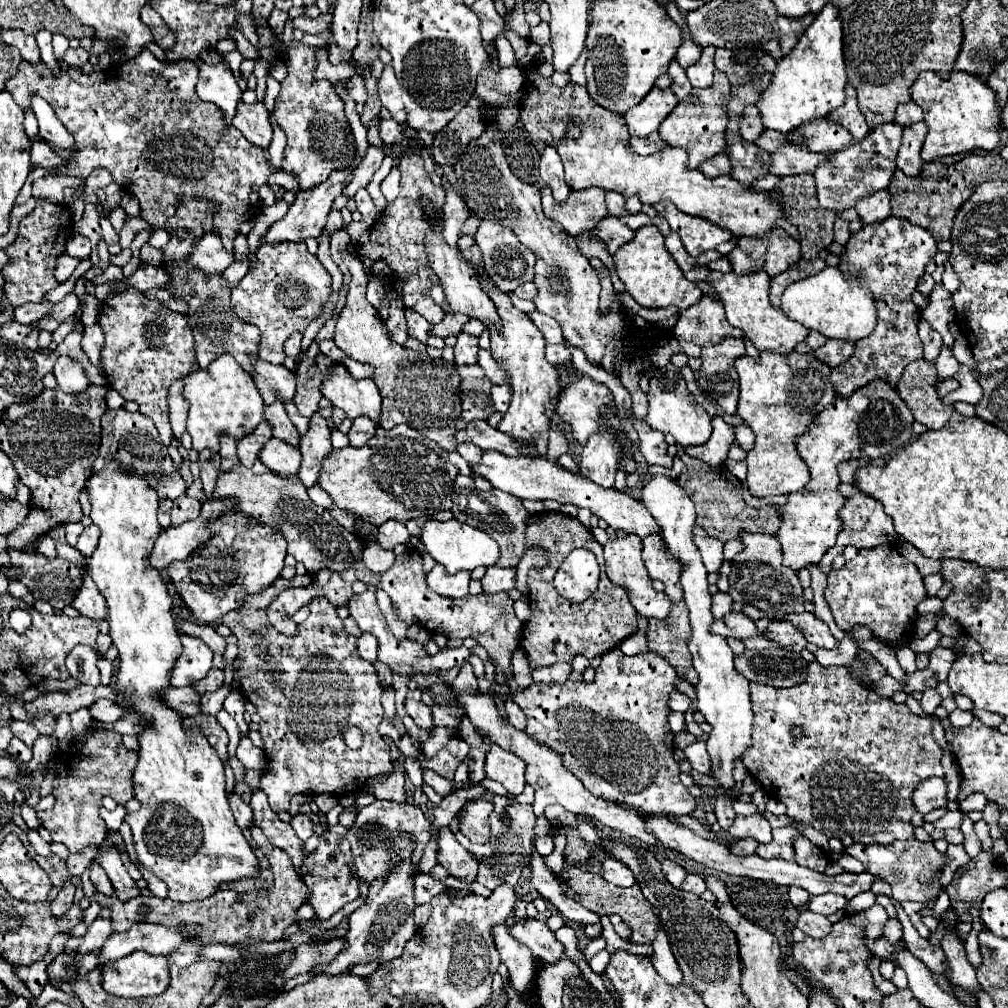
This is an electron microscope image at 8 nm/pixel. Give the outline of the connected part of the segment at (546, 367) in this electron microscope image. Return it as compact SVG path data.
M481 273L481 287L487 291L487 295L491 297L491 301L497 307L497 313L501 317L499 325L495 323L485 323L489 335L491 335L491 353L493 357L497 357L497 361L505 363L505 367L511 373L511 389L513 389L513 397L511 397L511 405L507 409L507 413L503 415L501 423L499 423L499 431L521 439L521 441L531 441L537 447L539 455L547 453L547 431L551 429L549 419L545 415L545 405L555 399L561 391L559 381L557 381L557 369L555 365L551 365L545 359L545 337L543 333L533 325L533 321L519 311L511 299L509 293L501 291L493 279L485 273Z

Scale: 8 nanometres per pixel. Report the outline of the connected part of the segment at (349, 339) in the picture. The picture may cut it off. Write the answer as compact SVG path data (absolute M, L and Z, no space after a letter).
M345 251L343 263L351 271L351 287L347 293L347 303L337 321L333 341L341 351L345 351L345 355L357 361L367 361L375 369L373 381L383 397L379 427L391 429L395 425L405 423L417 429L423 437L439 443L445 451L455 451L457 449L455 423L461 417L461 391L459 391L461 377L457 373L457 365L445 361L443 357L427 359L427 353L415 353L395 343L389 337L387 327L379 319L377 309L365 299L369 277L361 261Z

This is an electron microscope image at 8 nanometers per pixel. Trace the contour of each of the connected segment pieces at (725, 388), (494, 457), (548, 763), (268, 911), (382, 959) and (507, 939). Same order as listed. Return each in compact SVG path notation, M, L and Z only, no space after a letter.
M721 339L717 345L705 345L701 353L703 367L699 371L699 387L727 415L737 413L739 377L733 361L745 353L743 339Z
M483 451L481 463L473 465L473 475L485 477L493 487L517 495L521 499L555 499L559 503L573 503L577 507L585 507L599 519L607 521L609 527L623 529L625 533L635 533L641 539L647 537L651 531L659 531L657 521L649 515L649 511L645 511L645 507L641 507L641 503L633 495L621 493L617 489L603 489L591 479L571 473L559 463L549 461L547 457L507 457L499 451Z
M459 691L455 693L459 695L459 701L463 703L465 707L465 713L469 717L469 721L473 723L475 729L479 729L485 737L489 737L493 743L497 743L499 747L515 753L517 757L521 757L527 765L527 771L525 771L525 777L527 777L527 783L535 789L535 801L533 801L533 811L535 815L541 815L543 809L551 803L559 803L563 805L567 811L575 813L575 815L585 815L585 817L591 817L595 823L603 825L603 827L609 827L609 829L615 829L627 837L633 837L633 839L639 839L643 841L645 845L659 845L659 839L649 833L645 829L645 821L647 821L647 815L641 815L633 809L623 809L619 803L613 803L613 801L605 801L605 799L599 799L595 795L591 795L583 783L571 775L565 767L563 767L563 761L561 761L561 755L557 751L553 751L551 747L547 747L545 743L537 743L533 737L529 737L525 731L517 731L497 709L497 699L501 699L501 695L497 693L483 693L483 691L475 691L475 693L465 693L465 691Z
M265 843L259 847L261 853L267 857L269 867L273 871L275 883L271 889L259 889L259 891L247 891L236 893L234 891L219 891L211 897L193 901L193 903L177 903L171 899L159 899L159 897L135 897L127 903L119 901L117 897L105 897L97 893L97 901L103 907L109 907L113 911L113 923L115 929L129 927L129 923L161 923L167 927L183 927L187 925L189 935L193 939L199 939L203 945L209 943L257 943L257 941L277 941L281 939L283 931L295 921L295 911L299 905L307 901L309 889L299 879L297 871L293 869L293 863L285 851L279 847L273 847L271 843Z
M397 871L389 879L369 885L369 895L365 903L349 915L349 931L345 937L347 947L339 951L339 955L331 963L315 965L311 969L313 975L341 975L347 971L351 963L367 965L377 961L379 965L399 957L403 953L405 943L415 935L417 925L413 921L415 908L413 898L413 879L409 879L409 871Z
M506 922L493 929L493 939L501 955L501 961L507 965L512 986L519 993L529 991L535 979L536 969L532 951L525 945L513 941L513 937L507 933Z

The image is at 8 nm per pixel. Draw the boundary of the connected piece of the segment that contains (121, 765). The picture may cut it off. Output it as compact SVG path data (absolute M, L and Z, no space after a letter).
M91 729L91 741L85 741L85 745L75 743L75 751L59 755L57 781L53 787L57 803L49 811L39 811L39 819L51 833L51 839L63 843L71 853L81 853L85 847L99 847L105 839L105 823L97 813L101 799L111 795L117 803L123 805L135 797L131 779L135 761L137 753L123 745L121 735L103 729Z

